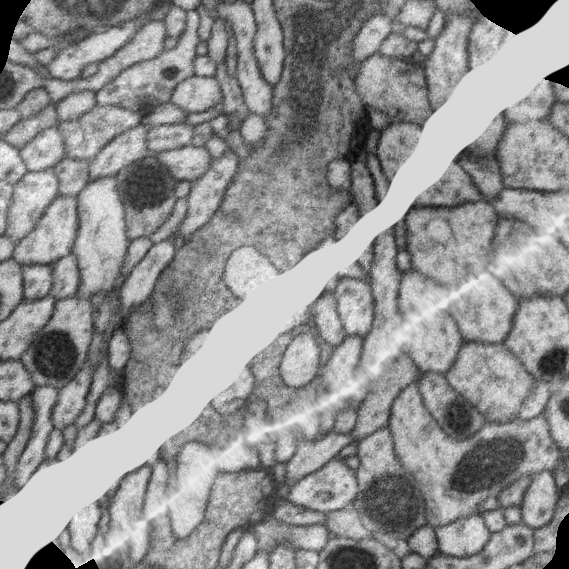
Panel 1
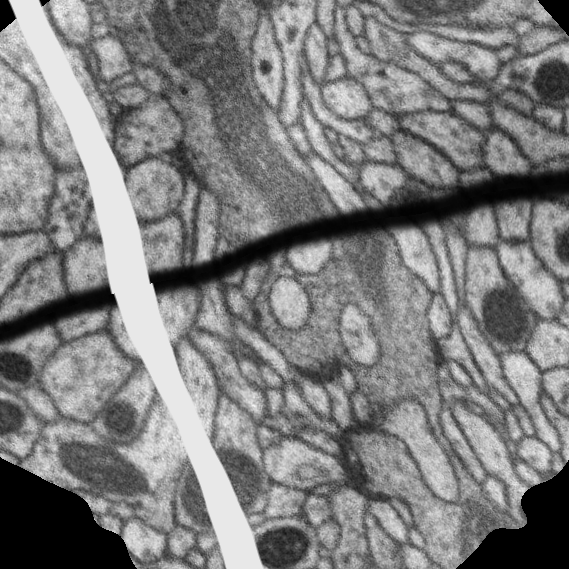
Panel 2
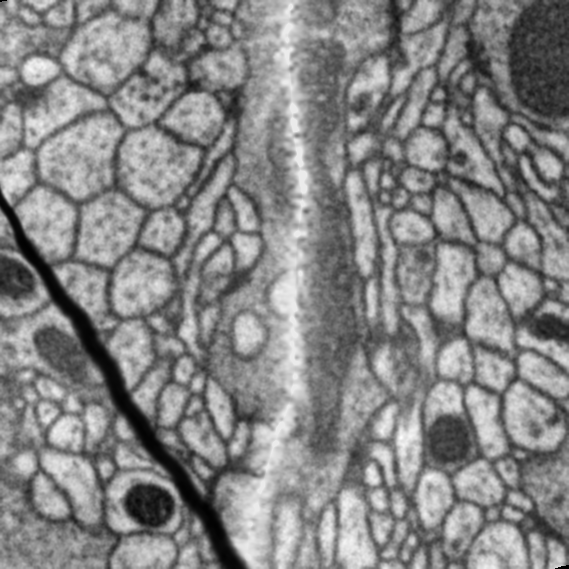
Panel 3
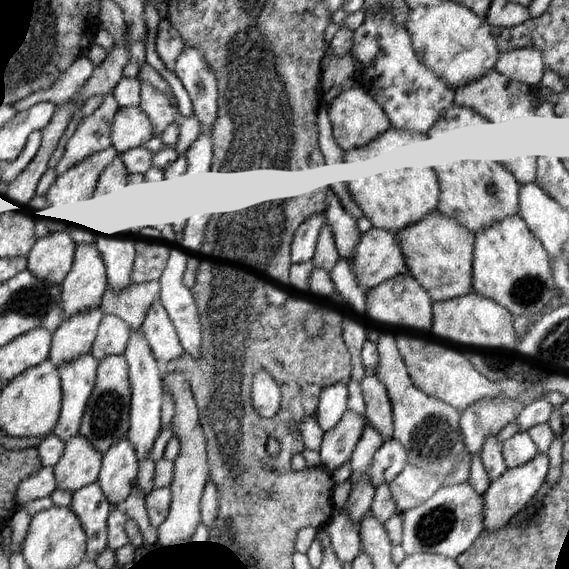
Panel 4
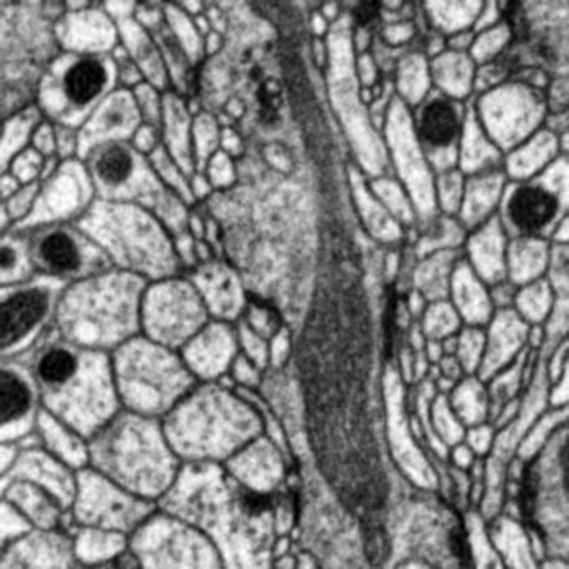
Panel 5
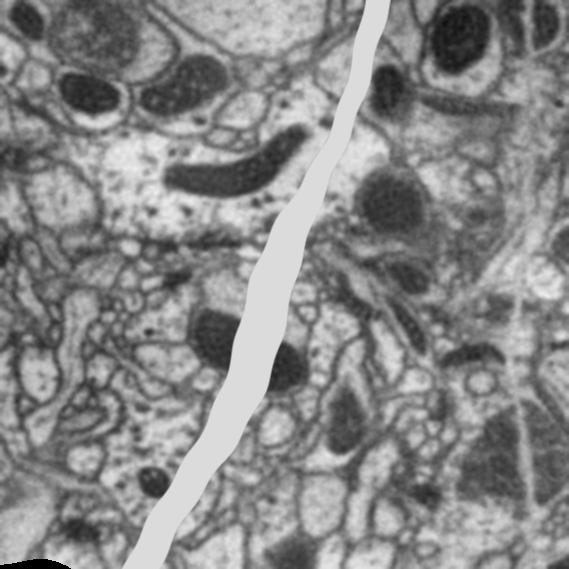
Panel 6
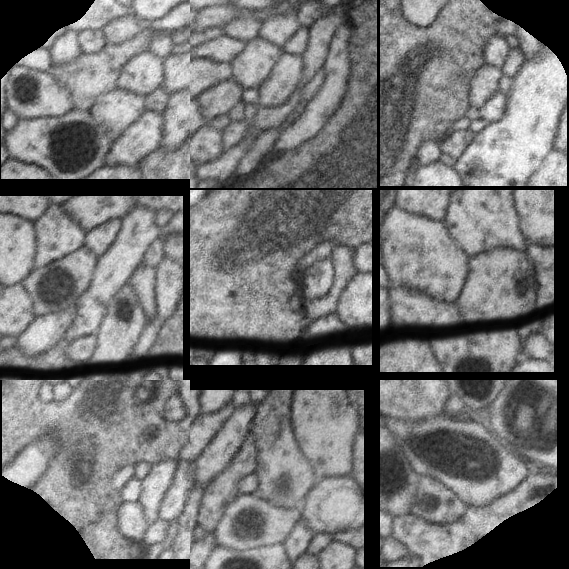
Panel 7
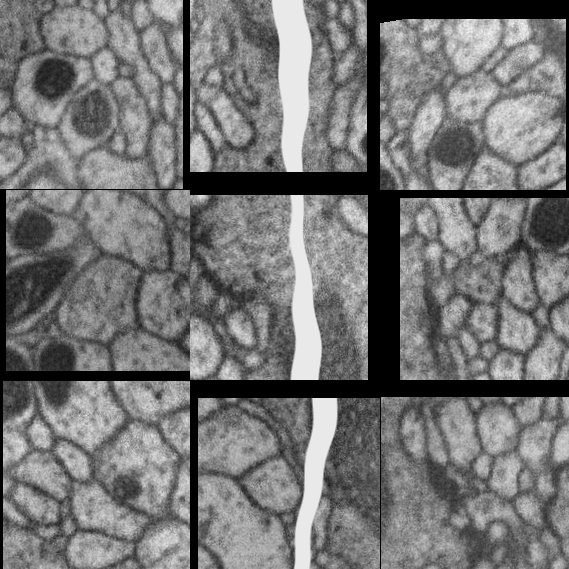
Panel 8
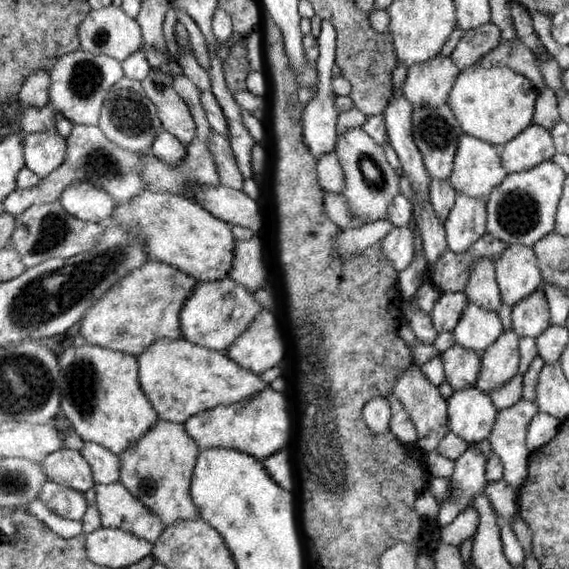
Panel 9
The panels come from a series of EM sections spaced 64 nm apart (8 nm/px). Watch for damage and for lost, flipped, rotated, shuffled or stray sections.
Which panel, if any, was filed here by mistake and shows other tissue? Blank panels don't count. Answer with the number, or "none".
6

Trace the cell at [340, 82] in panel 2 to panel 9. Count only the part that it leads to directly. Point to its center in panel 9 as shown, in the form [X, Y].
[472, 414]

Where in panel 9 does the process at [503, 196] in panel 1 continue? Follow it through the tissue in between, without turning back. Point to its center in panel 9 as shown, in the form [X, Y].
[118, 509]

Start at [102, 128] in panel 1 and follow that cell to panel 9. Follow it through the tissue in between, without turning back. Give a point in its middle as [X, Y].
[500, 363]

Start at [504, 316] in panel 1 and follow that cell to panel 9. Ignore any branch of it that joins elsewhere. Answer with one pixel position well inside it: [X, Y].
[182, 380]

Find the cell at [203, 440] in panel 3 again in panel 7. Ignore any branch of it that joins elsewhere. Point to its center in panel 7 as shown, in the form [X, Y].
[192, 441]

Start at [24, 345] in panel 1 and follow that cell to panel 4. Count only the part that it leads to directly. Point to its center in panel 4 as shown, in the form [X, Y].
[77, 378]

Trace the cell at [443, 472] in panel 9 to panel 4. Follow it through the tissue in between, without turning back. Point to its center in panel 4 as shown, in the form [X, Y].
[160, 111]

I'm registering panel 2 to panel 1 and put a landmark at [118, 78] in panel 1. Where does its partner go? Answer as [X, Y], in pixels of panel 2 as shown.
[418, 81]

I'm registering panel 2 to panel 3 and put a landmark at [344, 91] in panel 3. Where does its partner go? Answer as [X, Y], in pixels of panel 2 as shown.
[256, 84]

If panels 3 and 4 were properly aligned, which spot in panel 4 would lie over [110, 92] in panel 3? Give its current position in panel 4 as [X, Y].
[450, 91]

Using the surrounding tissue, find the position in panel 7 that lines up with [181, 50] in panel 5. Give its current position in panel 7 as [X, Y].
[170, 492]

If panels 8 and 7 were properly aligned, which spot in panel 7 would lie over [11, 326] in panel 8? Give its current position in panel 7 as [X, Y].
[478, 439]

